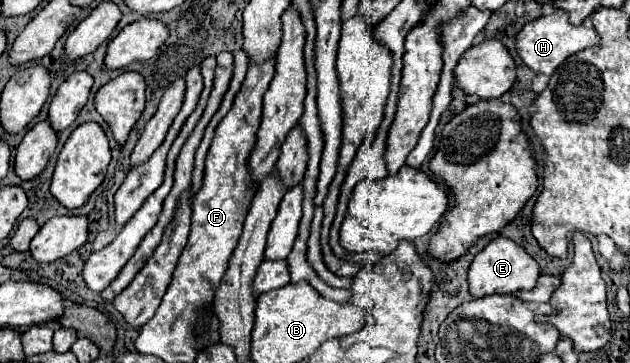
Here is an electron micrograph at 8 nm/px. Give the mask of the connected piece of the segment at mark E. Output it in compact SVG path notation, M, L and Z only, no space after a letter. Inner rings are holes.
M495 238L489 242L471 262L469 266L469 292L473 298L489 296L489 294L517 294L521 290L531 290L541 276L537 262L513 240L509 238Z

